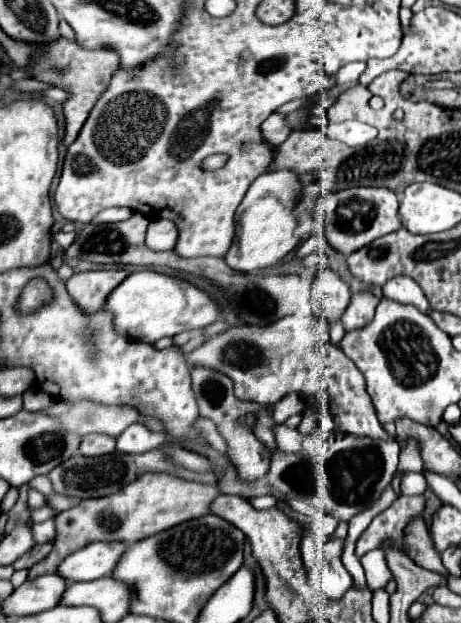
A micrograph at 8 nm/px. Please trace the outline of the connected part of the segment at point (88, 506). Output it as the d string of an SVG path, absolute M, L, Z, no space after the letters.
M144 474L136 482L130 482L116 494L104 496L104 498L90 498L82 500L78 506L60 512L56 522L56 540L52 552L30 568L28 578L36 578L42 574L54 574L58 564L72 554L76 548L82 548L96 540L118 540L118 542L138 542L138 538L146 538L152 534L158 534L160 530L172 528L174 524L180 524L184 520L200 518L210 512L210 504L220 496L218 486L198 484L198 482L186 482L176 476L168 474Z

